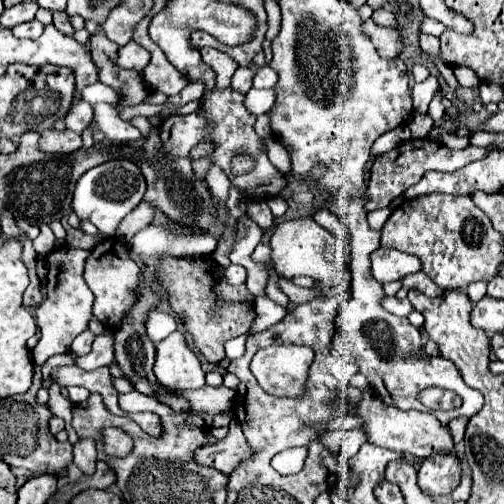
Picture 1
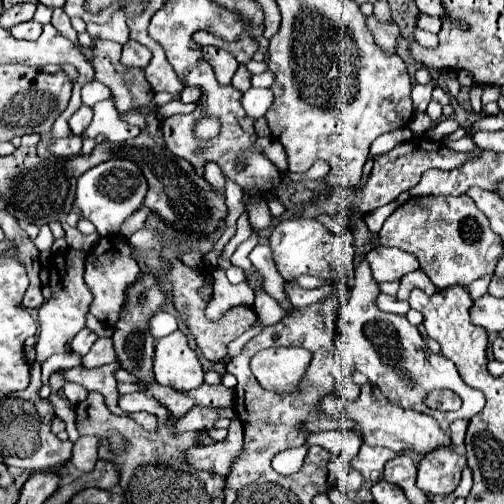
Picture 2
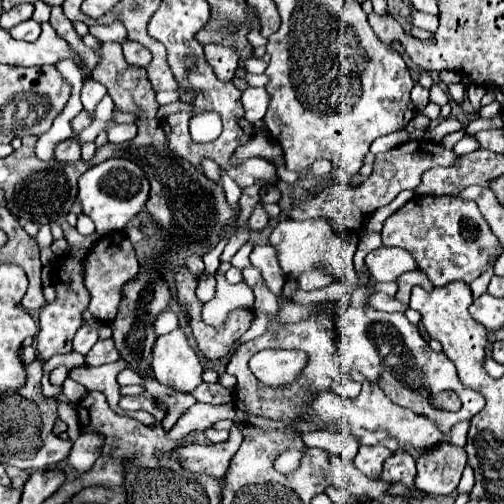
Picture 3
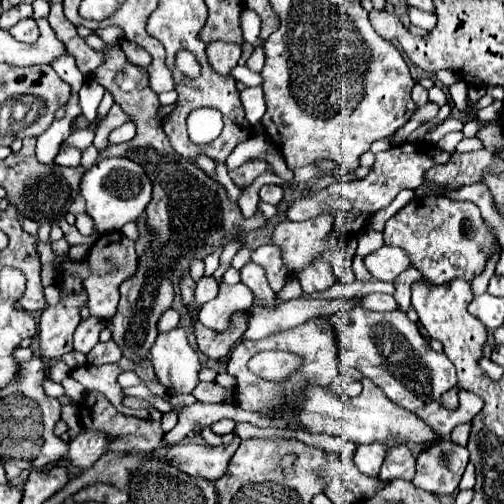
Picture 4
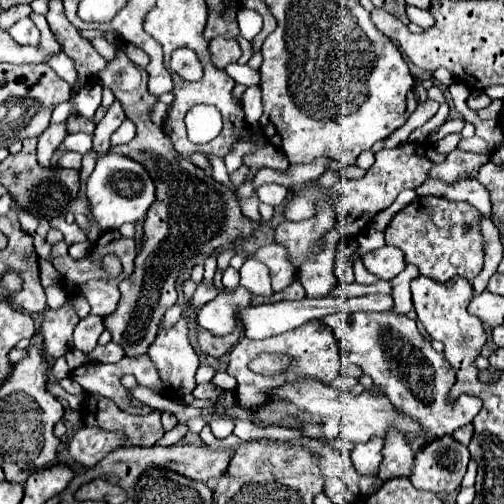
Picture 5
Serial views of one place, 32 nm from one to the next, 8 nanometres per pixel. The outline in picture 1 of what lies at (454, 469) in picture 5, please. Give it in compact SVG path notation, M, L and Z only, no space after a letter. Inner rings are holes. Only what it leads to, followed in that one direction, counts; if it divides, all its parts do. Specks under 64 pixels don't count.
M436 452L422 460L418 470L418 486L428 496L450 494L460 484L462 458L450 452Z

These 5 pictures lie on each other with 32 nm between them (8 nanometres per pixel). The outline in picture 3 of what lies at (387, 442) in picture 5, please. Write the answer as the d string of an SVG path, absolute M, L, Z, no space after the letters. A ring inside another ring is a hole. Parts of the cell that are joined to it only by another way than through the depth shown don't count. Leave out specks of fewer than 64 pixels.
M398 448L398 450L392 452L390 458L386 458L380 480L384 480L384 482L404 482L412 488L414 476L416 476L414 458L408 454L406 448Z

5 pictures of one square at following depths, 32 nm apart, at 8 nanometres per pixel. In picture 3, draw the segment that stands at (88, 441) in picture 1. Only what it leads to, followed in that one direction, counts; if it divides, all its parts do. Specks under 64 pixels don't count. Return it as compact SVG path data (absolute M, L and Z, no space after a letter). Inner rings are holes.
M82 432L78 436L78 440L74 440L74 444L72 444L68 462L76 470L80 470L80 472L90 470L92 464L96 462L96 458L100 456L102 444L104 444L104 438L102 436L96 436L94 432Z

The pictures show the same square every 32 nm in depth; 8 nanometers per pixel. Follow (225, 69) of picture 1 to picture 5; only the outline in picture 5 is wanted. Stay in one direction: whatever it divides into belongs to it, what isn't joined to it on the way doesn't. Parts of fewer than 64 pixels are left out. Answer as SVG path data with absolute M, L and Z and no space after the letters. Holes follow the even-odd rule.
M216 36L210 40L210 54L212 54L212 62L218 68L224 68L224 64L236 60L236 56L240 56L240 46L236 44L234 38L228 36Z

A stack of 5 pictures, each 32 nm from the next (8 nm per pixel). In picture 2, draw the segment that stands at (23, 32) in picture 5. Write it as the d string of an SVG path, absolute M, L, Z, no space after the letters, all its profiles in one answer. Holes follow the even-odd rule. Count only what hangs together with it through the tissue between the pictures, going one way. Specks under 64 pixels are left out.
M30 20L30 22L22 22L22 24L14 26L10 32L18 40L36 40L40 36L40 32L42 32L42 24Z

